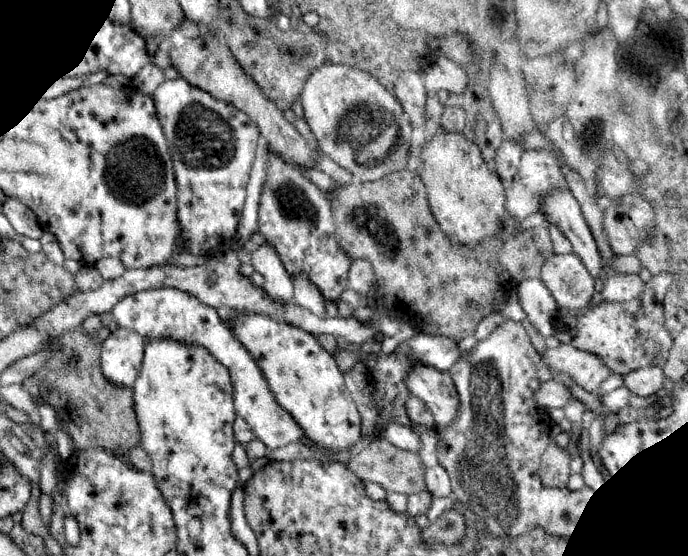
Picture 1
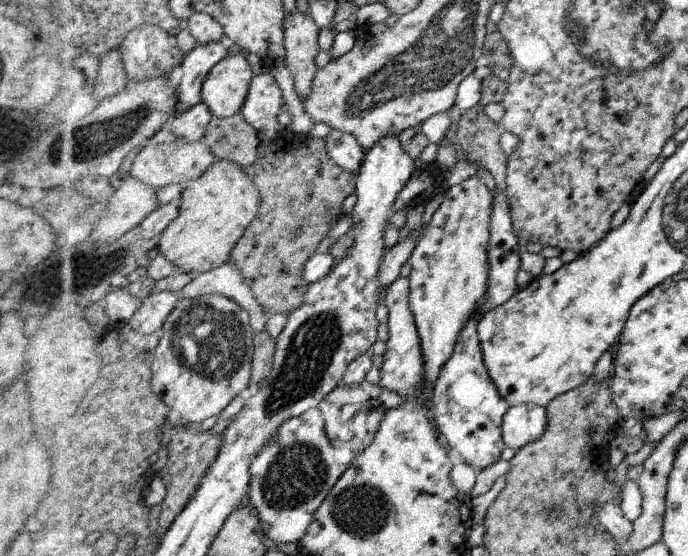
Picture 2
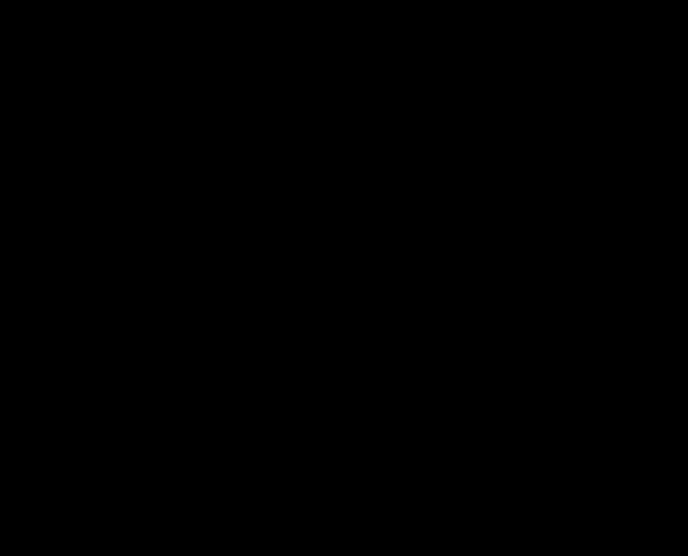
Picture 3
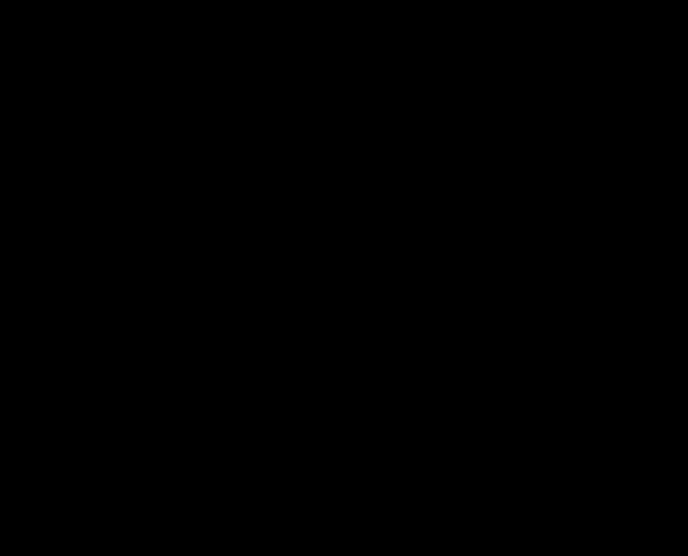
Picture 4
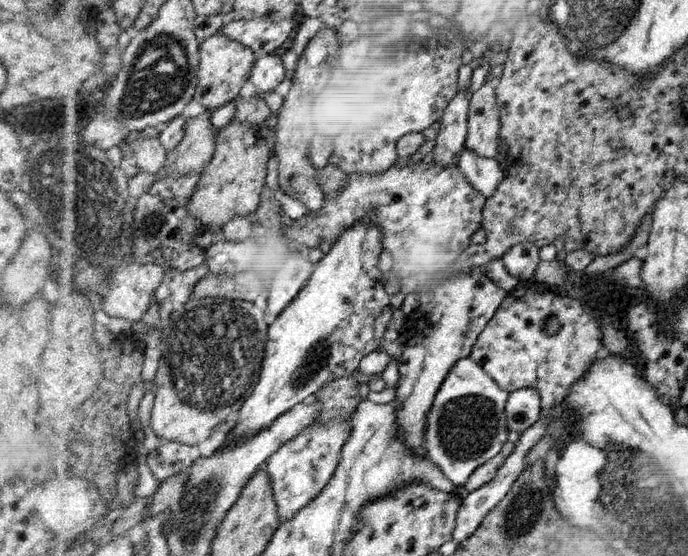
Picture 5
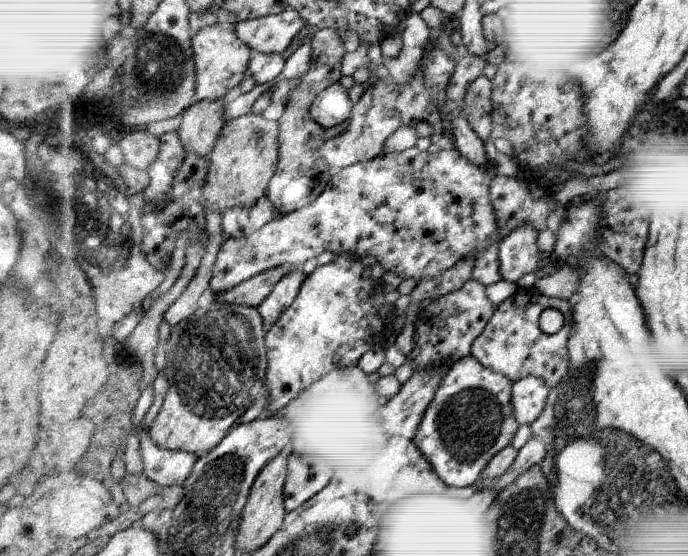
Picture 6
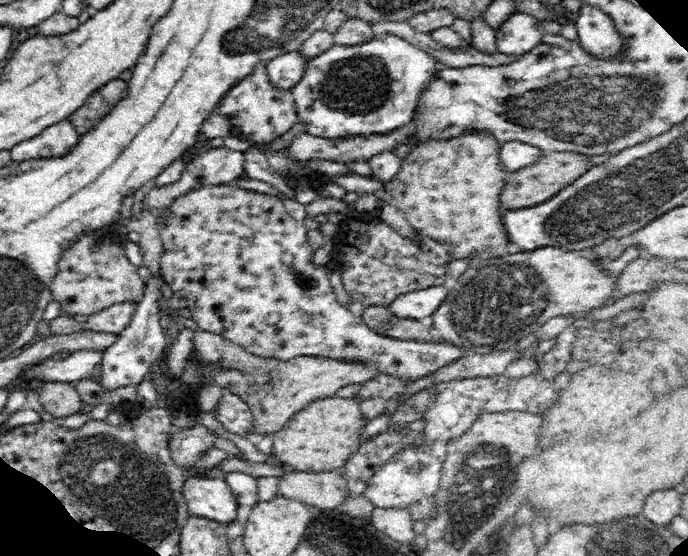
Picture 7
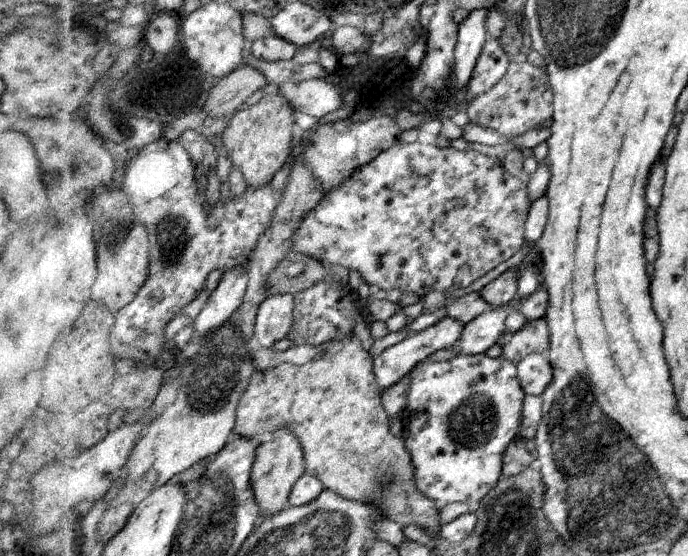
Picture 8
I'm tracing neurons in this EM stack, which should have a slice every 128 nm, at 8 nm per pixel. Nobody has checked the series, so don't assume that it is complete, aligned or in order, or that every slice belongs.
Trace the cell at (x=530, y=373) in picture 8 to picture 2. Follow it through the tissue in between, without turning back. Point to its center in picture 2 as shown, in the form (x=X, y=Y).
(x=524, y=424)

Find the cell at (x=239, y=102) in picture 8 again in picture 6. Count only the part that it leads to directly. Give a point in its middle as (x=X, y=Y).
(x=204, y=123)

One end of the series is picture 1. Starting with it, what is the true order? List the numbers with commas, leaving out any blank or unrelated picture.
1, 2, 5, 6, 7, 8

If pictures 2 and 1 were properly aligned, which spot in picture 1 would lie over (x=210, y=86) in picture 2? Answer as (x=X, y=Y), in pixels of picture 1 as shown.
(x=578, y=266)

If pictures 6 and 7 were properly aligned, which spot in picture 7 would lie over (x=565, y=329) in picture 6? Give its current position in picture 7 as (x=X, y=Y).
(x=223, y=86)

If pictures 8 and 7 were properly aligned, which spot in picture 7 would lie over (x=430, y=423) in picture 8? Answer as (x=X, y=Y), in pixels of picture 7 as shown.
(x=385, y=114)

